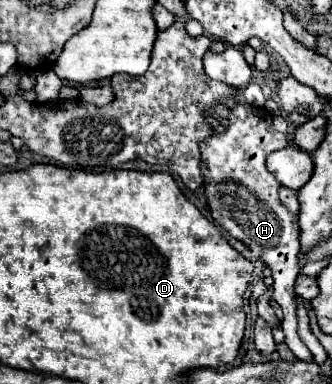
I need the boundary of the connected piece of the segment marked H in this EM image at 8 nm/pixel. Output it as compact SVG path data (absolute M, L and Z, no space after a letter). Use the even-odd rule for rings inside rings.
M236 104L234 108L228 110L228 126L216 134L212 134L210 138L204 138L200 142L200 168L202 168L202 176L204 176L204 196L210 208L212 218L236 240L240 240L242 244L246 244L252 254L262 260L270 270L272 270L272 278L274 278L274 300L282 306L284 312L284 320L282 320L282 330L286 334L284 342L290 346L290 350L294 352L294 356L298 360L312 360L310 350L302 344L302 340L298 338L296 332L296 304L294 304L294 280L300 274L300 262L298 262L298 216L292 214L286 206L282 206L280 198L278 198L278 188L280 182L274 178L274 174L266 168L266 158L268 154L272 154L274 150L286 148L288 146L288 138L286 134L278 132L272 126L272 114L266 110L266 118L264 118L264 110L252 104ZM226 182L234 182L238 188L246 188L250 194L254 196L226 196L232 192L226 192Z

